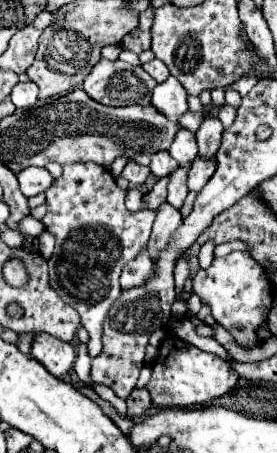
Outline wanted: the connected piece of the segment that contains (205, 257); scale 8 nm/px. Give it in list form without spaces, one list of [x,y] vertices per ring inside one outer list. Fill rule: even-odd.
[[[206,242],[206,244],[200,248],[200,254],[198,254],[198,258],[200,258],[200,268],[208,268],[208,266],[212,264],[212,252],[214,252],[214,246],[216,246],[216,244]]]

